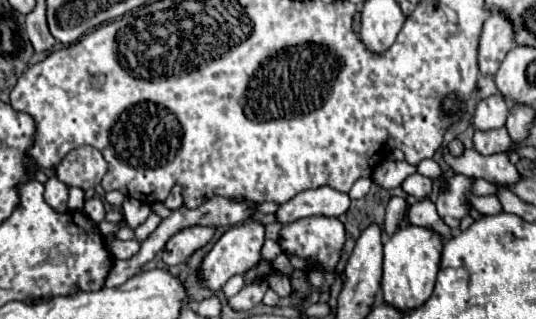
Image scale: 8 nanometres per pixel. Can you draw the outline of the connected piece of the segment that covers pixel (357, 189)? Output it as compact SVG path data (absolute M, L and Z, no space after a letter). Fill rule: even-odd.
M358 179L358 181L352 185L352 189L350 189L348 195L350 195L352 199L360 199L360 197L364 197L364 195L368 193L370 185L372 185L372 179Z

